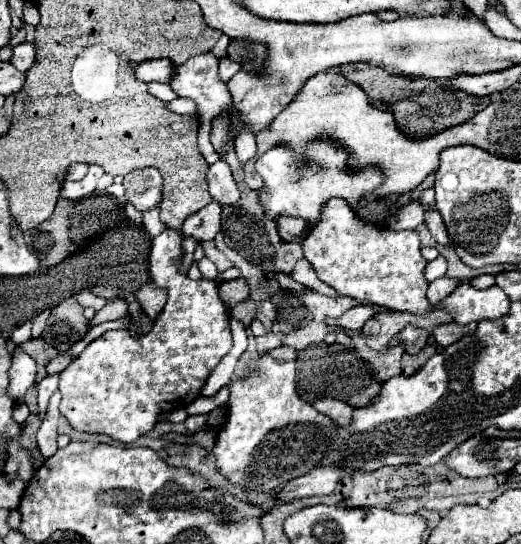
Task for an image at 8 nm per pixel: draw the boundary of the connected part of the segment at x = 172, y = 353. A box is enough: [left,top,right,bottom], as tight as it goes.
[60,228,232,444]

